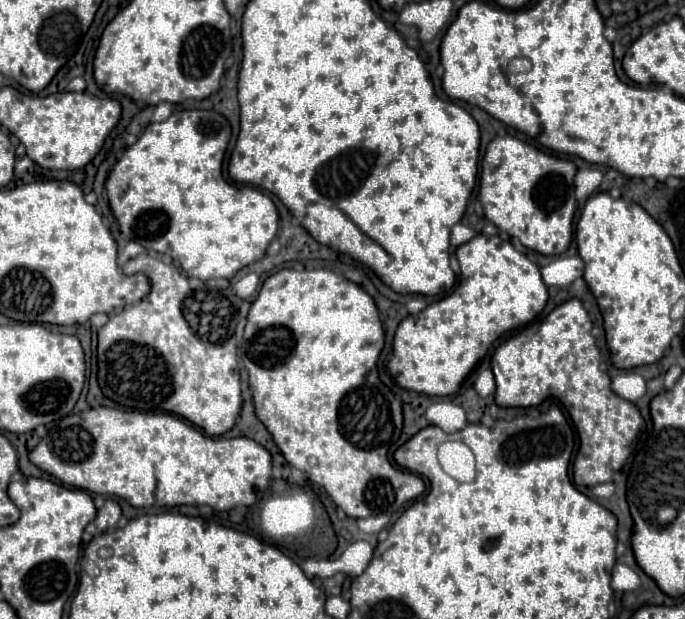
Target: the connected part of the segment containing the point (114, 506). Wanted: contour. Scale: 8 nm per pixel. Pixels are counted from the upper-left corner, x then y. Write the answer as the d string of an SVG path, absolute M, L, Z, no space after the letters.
M105 500L103 508L97 510L97 518L93 520L97 532L105 532L105 530L111 530L115 528L115 524L119 522L121 518L121 508L115 500Z

